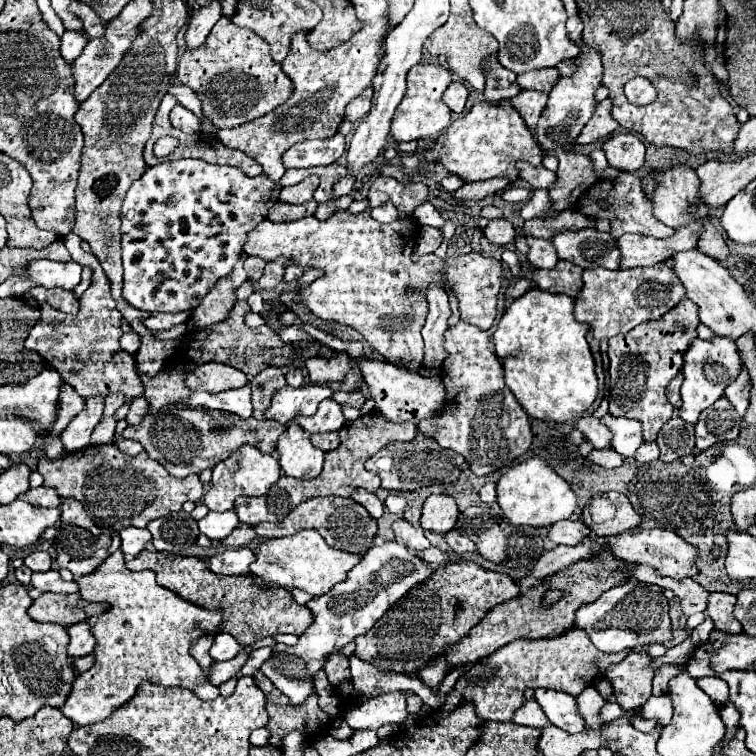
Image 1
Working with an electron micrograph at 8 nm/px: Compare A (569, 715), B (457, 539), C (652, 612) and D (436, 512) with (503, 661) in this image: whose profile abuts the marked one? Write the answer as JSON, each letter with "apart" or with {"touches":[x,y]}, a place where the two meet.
{"A":{"touches":[558,691]},"B":"apart","C":{"touches":[597,647]},"D":"apart"}

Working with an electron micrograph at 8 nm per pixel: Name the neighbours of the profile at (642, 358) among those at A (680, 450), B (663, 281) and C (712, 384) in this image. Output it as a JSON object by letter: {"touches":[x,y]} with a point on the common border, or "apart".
{"A":{"touches":[662,426]},"B":{"touches":[646,320]},"C":{"touches":[684,354]}}

